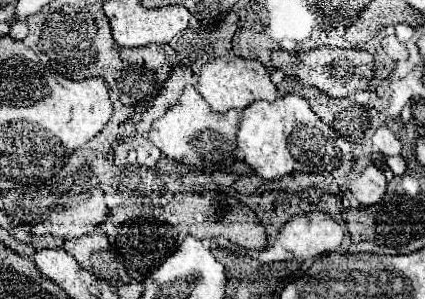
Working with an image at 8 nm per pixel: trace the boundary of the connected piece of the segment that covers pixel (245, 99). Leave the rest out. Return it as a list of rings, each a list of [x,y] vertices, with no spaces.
[[[226,56],[226,60],[212,60],[202,66],[198,76],[196,90],[202,98],[210,104],[214,112],[226,112],[232,108],[246,108],[256,100],[274,102],[278,96],[278,88],[272,82],[268,68],[254,58],[240,58],[240,56]]]

